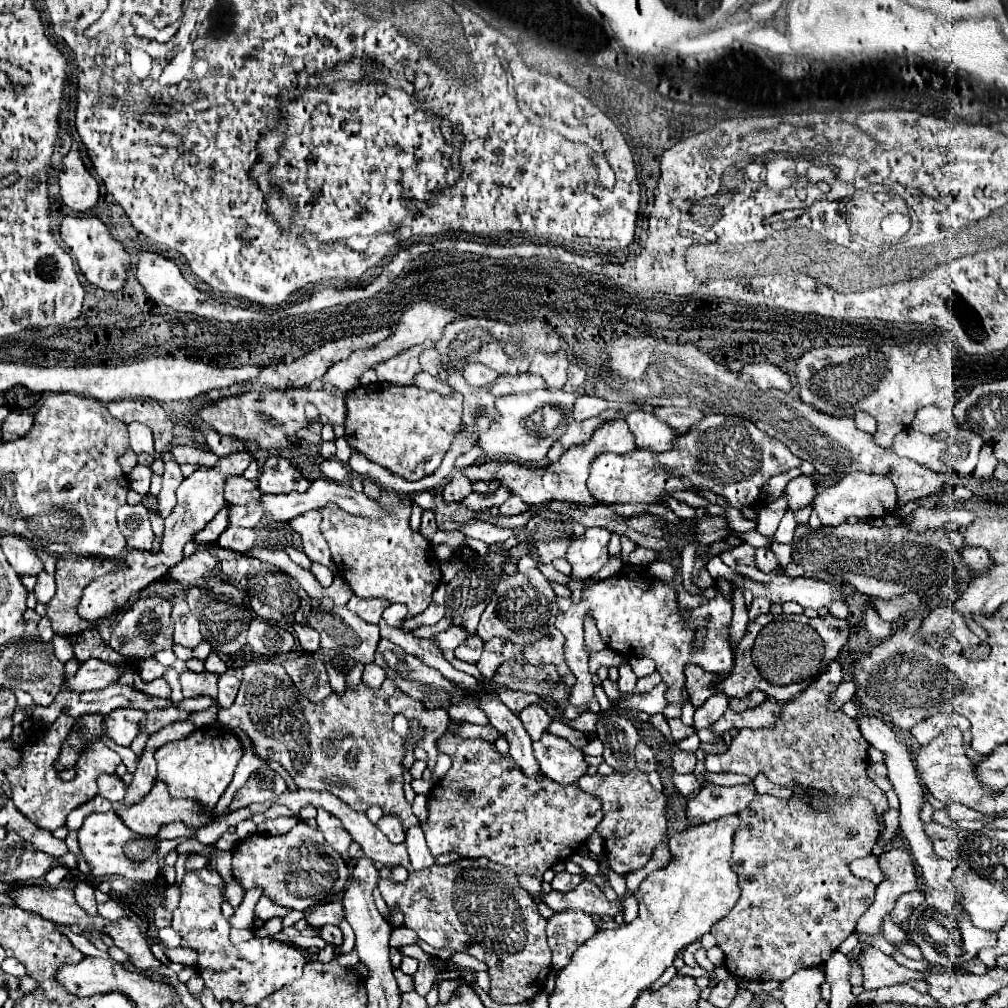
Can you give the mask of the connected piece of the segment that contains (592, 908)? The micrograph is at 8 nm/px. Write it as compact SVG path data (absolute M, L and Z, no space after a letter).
M584 879L576 889L568 891L568 893L560 893L560 891L550 891L548 895L539 893L538 899L542 899L552 911L566 911L566 909L582 909L584 913L594 913L594 915L618 915L620 911L624 911L622 905L622 897L618 897L618 901L608 903L608 899L604 897L604 893L600 891L600 887L590 881Z

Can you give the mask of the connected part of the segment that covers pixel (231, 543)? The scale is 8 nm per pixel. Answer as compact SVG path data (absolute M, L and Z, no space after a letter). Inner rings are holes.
M230 525L220 537L218 537L218 545L224 549L232 549L232 551L248 551L252 549L256 541L256 529L240 529Z

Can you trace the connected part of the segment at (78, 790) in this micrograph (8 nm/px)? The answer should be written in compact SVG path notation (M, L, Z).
M62 713L54 725L46 727L42 733L42 739L30 743L26 741L22 747L22 763L14 769L6 769L6 777L10 781L12 787L12 803L14 807L26 815L34 825L42 827L44 831L54 831L58 827L62 827L66 823L66 817L72 809L76 809L78 805L90 801L96 797L98 787L96 787L96 777L102 773L112 773L116 769L116 765L122 761L118 757L118 753L114 753L112 749L108 749L104 743L92 743L82 757L76 763L76 779L74 781L60 781L58 779L58 771L54 769L54 763L58 759L60 747L66 741L68 733L72 729L72 717L68 717L66 713Z

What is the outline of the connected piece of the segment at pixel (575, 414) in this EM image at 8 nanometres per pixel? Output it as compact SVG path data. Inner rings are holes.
M580 395L574 401L574 407L572 407L572 419L574 421L584 421L588 417L600 415L606 409L608 409L608 401L602 401L594 395Z

